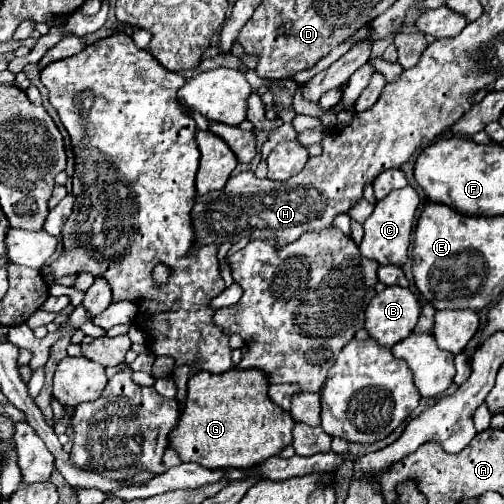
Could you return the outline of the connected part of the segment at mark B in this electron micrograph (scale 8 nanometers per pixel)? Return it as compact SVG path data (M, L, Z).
M392 285L376 293L366 309L368 335L382 347L392 347L408 337L418 321L420 303L410 289Z

